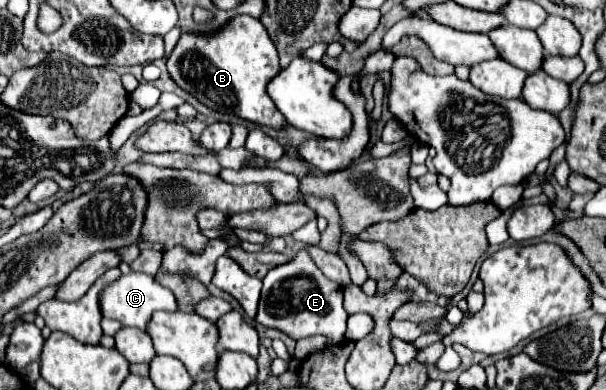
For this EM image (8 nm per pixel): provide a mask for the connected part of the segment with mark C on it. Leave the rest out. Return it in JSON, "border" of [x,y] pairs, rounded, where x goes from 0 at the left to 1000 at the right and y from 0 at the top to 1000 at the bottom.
{"border":[[[213,700],[213,705],[200,705],[163,751],[163,787],[167,787],[170,813],[193,818],[206,838],[239,844],[243,818],[249,818],[252,797],[289,797],[292,772],[289,772],[289,756],[276,736],[256,721],[256,710],[239,705],[239,700]]]}

